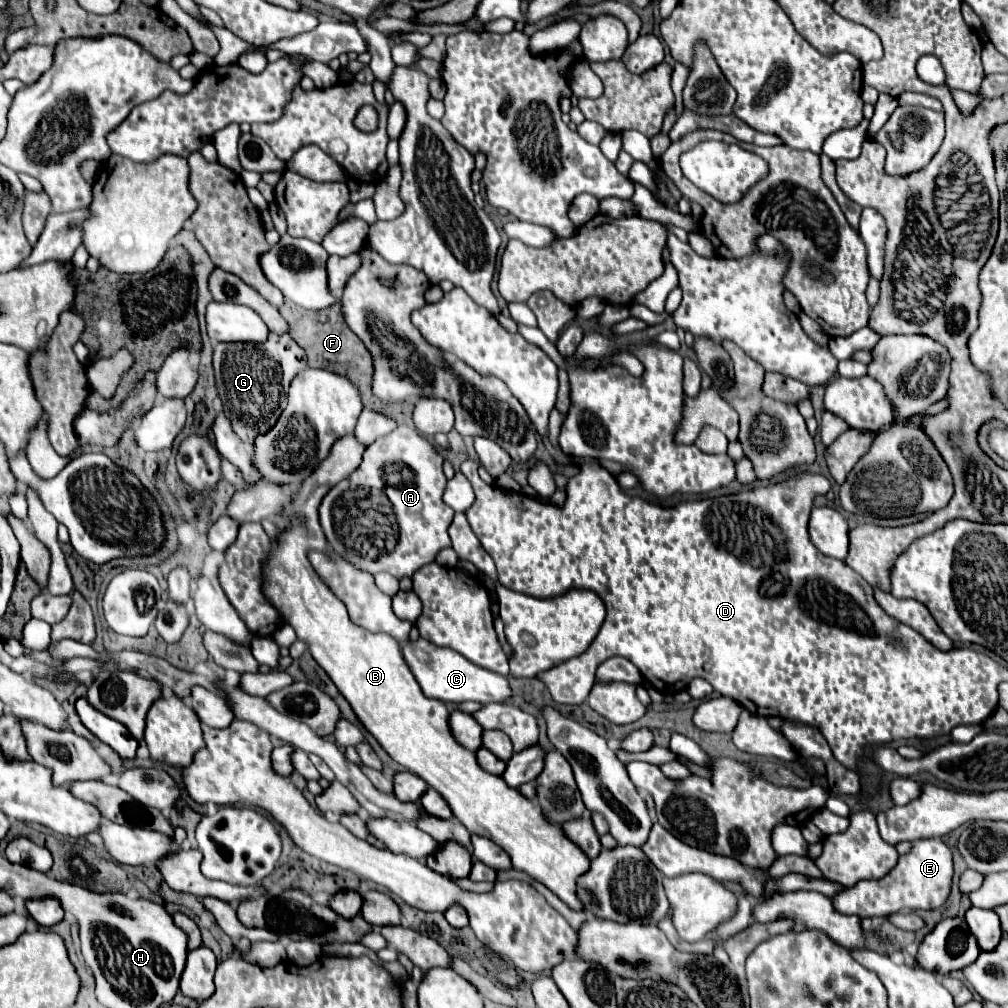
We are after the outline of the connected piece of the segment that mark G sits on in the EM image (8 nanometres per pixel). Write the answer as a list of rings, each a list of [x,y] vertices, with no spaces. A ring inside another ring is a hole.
[[[273,334],[265,342],[221,342],[213,352],[213,368],[223,410],[233,422],[233,430],[245,444],[253,444],[259,432],[267,432],[287,406],[291,380],[307,368],[301,346],[287,334]]]

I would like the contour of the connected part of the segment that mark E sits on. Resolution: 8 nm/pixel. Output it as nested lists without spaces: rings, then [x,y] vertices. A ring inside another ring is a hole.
[[[937,838],[919,839],[913,841],[913,854],[899,856],[897,866],[881,880],[861,880],[853,888],[845,888],[841,894],[833,898],[833,906],[841,914],[857,914],[861,918],[875,918],[875,916],[889,916],[891,924],[895,924],[901,930],[917,932],[925,926],[925,920],[917,916],[915,912],[905,914],[903,910],[930,910],[939,908],[947,899],[951,890],[951,878],[953,878],[953,858],[951,850]],[[923,890],[927,890],[929,896],[923,896]]]

